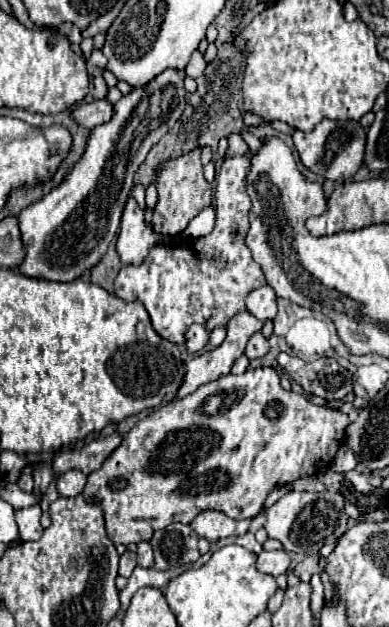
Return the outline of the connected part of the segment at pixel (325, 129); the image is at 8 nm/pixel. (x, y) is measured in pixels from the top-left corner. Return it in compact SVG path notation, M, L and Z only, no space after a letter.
M323 119L311 133L295 131L293 143L301 155L301 161L305 167L309 167L313 173L323 175L331 181L337 179L349 179L353 177L365 159L365 141L367 141L367 129L359 121L331 121Z

